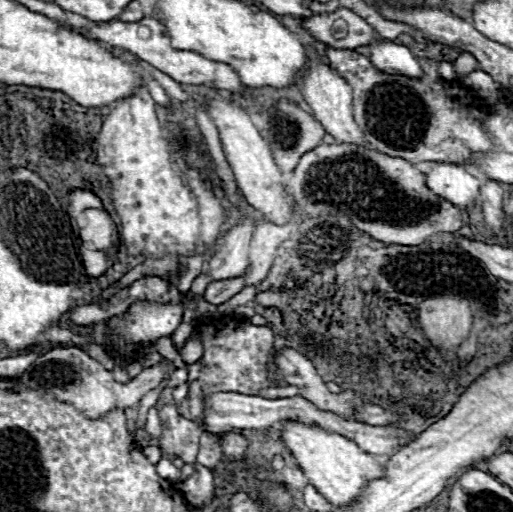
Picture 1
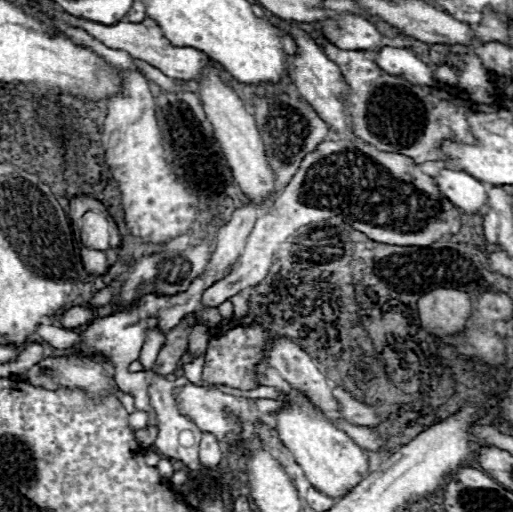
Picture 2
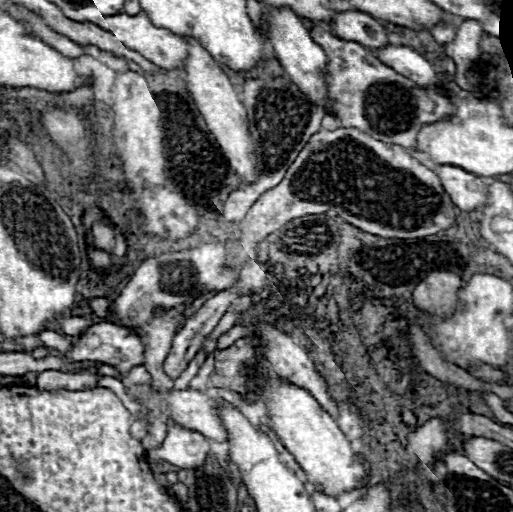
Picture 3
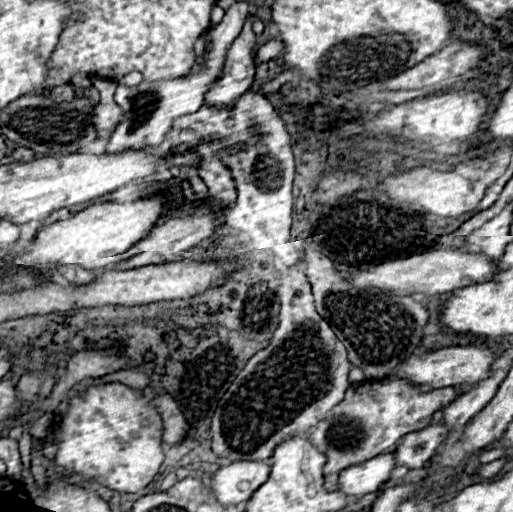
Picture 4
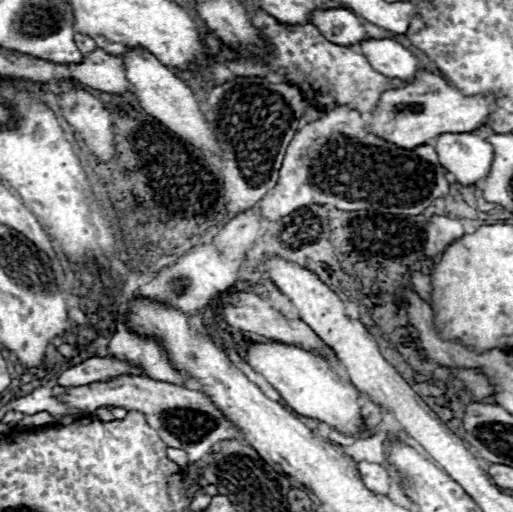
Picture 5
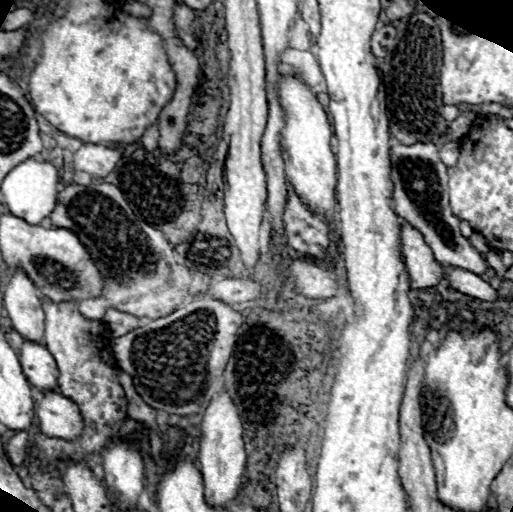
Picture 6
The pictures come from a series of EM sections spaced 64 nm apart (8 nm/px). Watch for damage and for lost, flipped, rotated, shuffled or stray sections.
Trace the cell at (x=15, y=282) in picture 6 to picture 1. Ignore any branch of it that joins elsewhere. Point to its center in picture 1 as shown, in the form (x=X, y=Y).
(x=392, y=57)

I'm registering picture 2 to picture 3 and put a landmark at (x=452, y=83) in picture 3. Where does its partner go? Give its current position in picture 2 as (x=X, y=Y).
(x=458, y=91)

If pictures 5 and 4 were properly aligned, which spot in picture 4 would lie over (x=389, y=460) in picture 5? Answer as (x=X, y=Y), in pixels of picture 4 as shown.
(x=5, y=253)

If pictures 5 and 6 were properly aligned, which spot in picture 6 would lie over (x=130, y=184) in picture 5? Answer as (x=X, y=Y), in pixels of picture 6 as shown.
(x=305, y=393)

